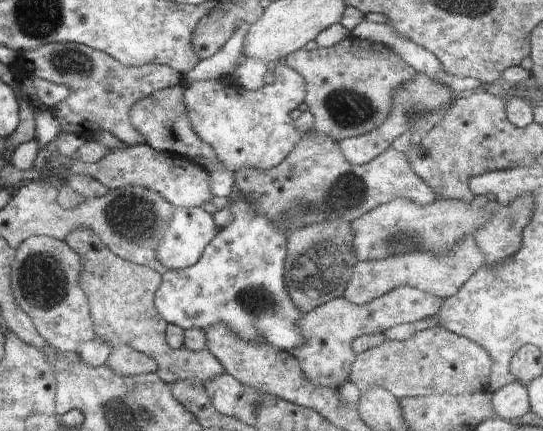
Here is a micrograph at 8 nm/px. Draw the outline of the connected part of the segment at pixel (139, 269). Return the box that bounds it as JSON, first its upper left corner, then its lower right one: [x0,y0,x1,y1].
[64,227,225,385]

